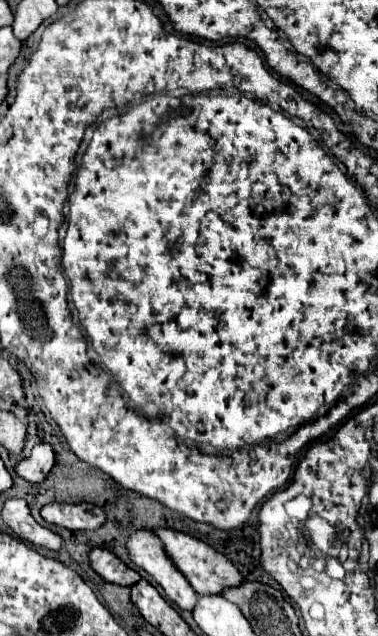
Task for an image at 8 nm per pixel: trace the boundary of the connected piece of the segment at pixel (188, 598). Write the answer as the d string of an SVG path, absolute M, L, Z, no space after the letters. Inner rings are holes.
M148 529L134 531L128 537L130 559L144 569L164 591L166 595L184 611L192 611L196 605L196 591L188 585L188 579L172 565L168 553L164 553L164 543L156 533Z

